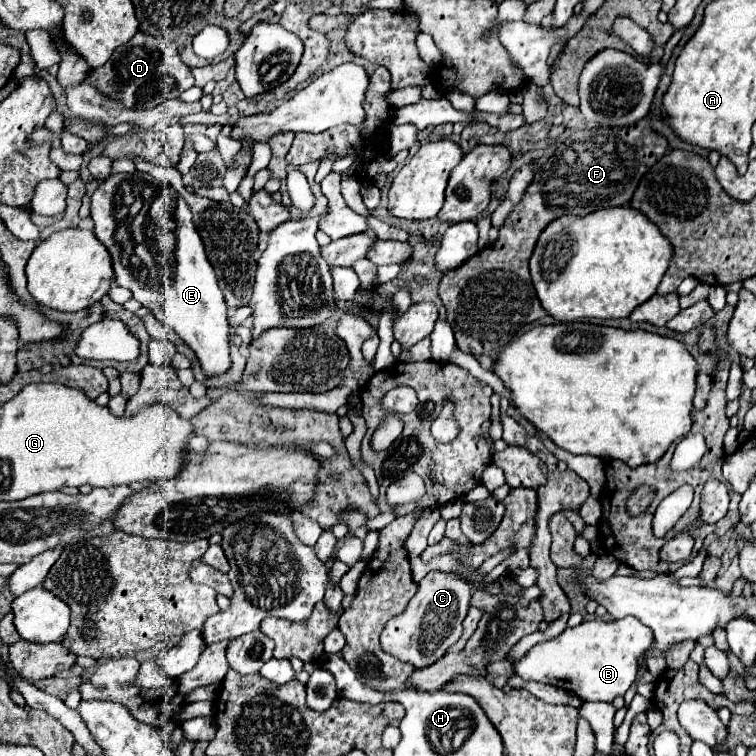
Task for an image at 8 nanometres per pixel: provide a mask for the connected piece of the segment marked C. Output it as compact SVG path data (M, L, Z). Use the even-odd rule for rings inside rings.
M429 573L419 581L419 589L407 603L407 609L387 621L381 633L381 647L385 653L399 661L411 663L417 669L429 667L441 659L447 649L461 637L461 623L467 615L471 599L471 587L461 577L451 577L445 573Z

